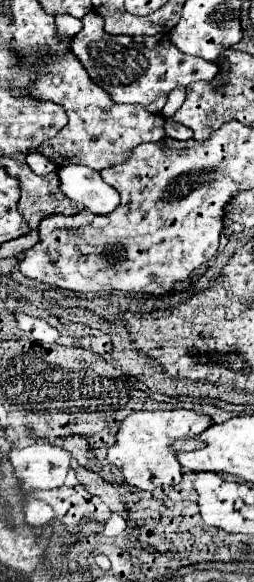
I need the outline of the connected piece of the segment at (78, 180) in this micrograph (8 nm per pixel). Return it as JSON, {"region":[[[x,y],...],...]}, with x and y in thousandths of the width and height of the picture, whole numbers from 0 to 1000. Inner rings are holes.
{"region":[[[252,285],[228,292],[236,330],[291,347],[331,351],[370,368],[433,368],[465,354],[465,330],[425,320],[394,296],[346,285]]]}

